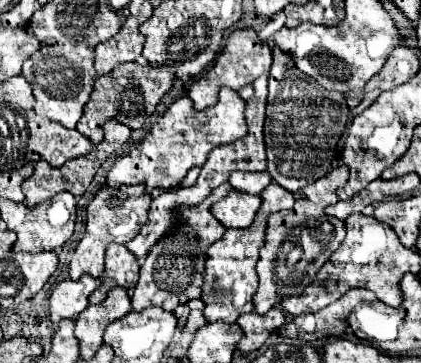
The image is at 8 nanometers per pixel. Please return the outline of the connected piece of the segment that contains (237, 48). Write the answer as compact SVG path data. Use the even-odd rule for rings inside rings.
M235 29L229 35L229 39L227 39L223 51L219 53L219 57L215 59L215 63L199 79L195 79L191 83L187 95L191 97L195 111L203 111L203 109L215 105L215 99L217 99L217 93L219 93L221 87L231 87L233 91L239 91L241 87L251 85L259 75L267 73L269 67L271 67L269 45L259 41L259 37L253 29Z

